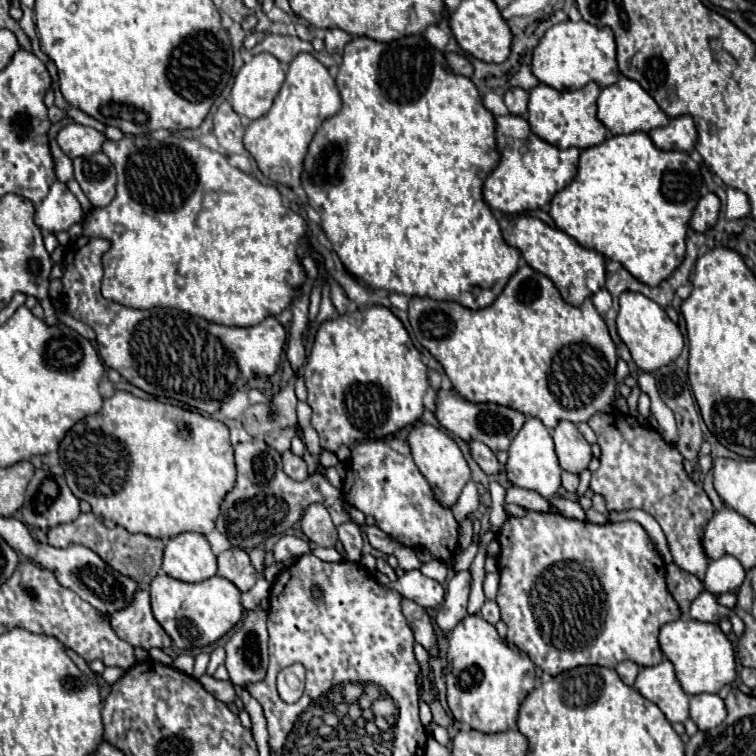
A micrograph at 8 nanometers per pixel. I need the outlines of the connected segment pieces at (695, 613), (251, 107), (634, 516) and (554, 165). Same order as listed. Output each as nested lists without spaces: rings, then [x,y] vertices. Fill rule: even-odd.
[[[702,590],[700,596],[692,602],[690,606],[690,618],[694,620],[700,620],[700,622],[718,622],[720,618],[730,618],[732,620],[732,630],[736,632],[736,636],[742,636],[744,634],[744,622],[726,606],[718,604],[716,596],[708,590]]]
[[[258,54],[234,78],[230,104],[236,114],[256,120],[264,116],[284,82],[282,64],[272,54]]]
[[[608,510],[606,512],[606,518],[610,522],[624,522],[624,520],[636,520],[636,522],[640,522],[648,530],[648,534],[650,534],[650,538],[652,538],[658,554],[664,558],[664,562],[666,564],[672,562],[672,554],[668,550],[666,536],[664,536],[660,524],[648,512],[644,512],[644,510],[618,510],[618,512],[616,510]]]
[[[498,116],[496,124],[496,142],[502,160],[484,182],[484,200],[492,210],[500,210],[504,214],[522,214],[526,210],[542,208],[558,190],[566,188],[574,180],[580,156],[578,148],[562,150],[544,142],[542,138],[532,134],[528,120],[522,116]],[[520,146],[528,146],[528,152],[520,154]]]

